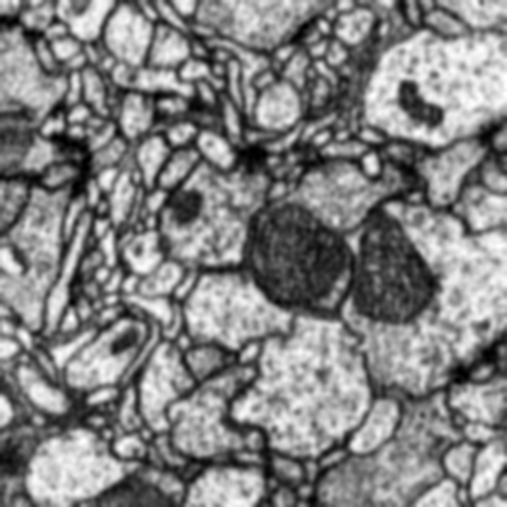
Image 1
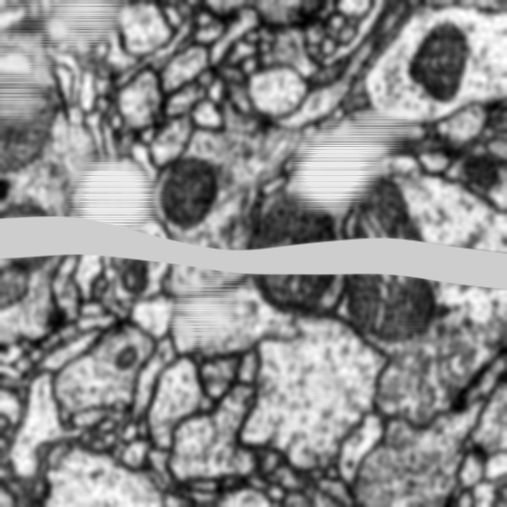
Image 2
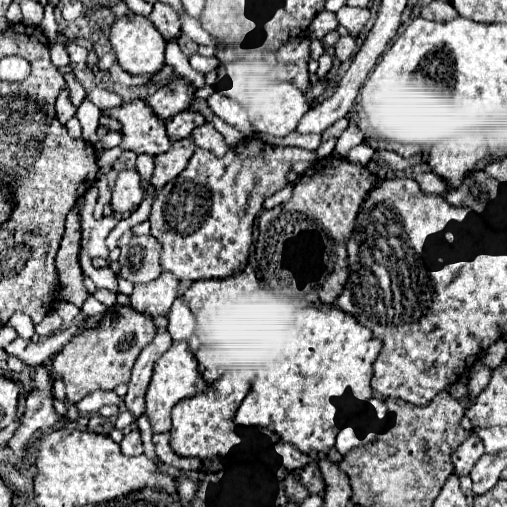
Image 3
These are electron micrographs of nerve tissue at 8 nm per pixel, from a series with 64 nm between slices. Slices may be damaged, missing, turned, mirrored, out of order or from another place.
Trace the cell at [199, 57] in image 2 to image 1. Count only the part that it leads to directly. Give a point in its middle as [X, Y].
[139, 111]

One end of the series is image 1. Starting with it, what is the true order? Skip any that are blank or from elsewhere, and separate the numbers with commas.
1, 3, 2

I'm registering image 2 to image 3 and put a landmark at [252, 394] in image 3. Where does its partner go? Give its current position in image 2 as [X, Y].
[252, 413]

